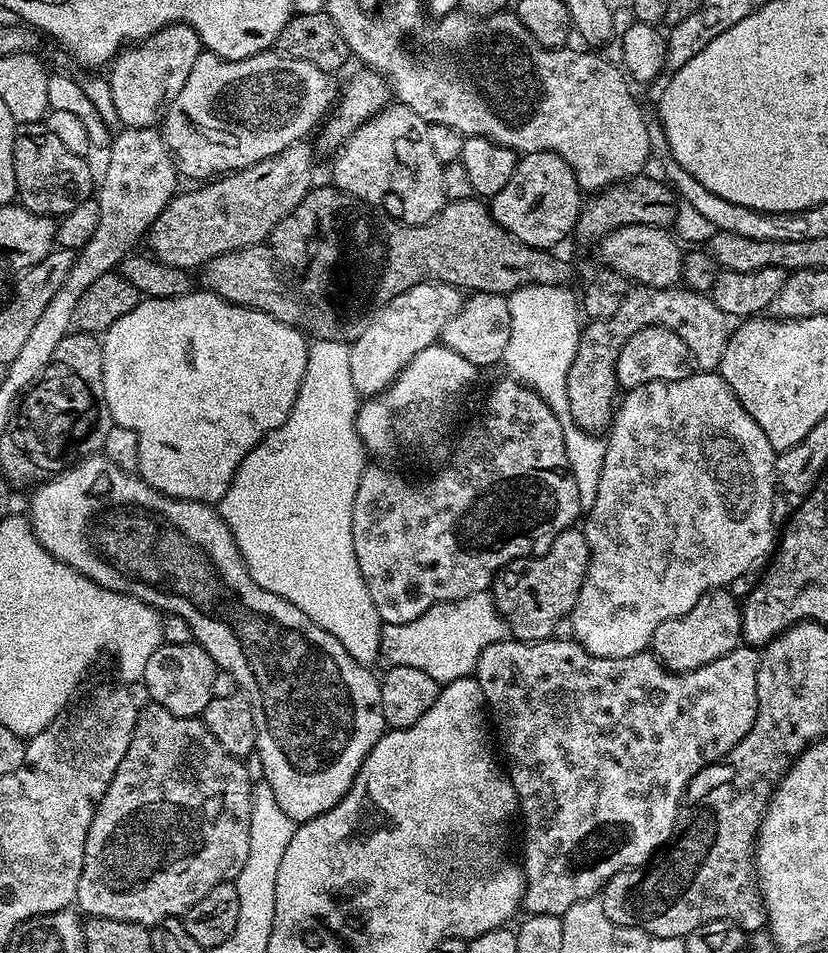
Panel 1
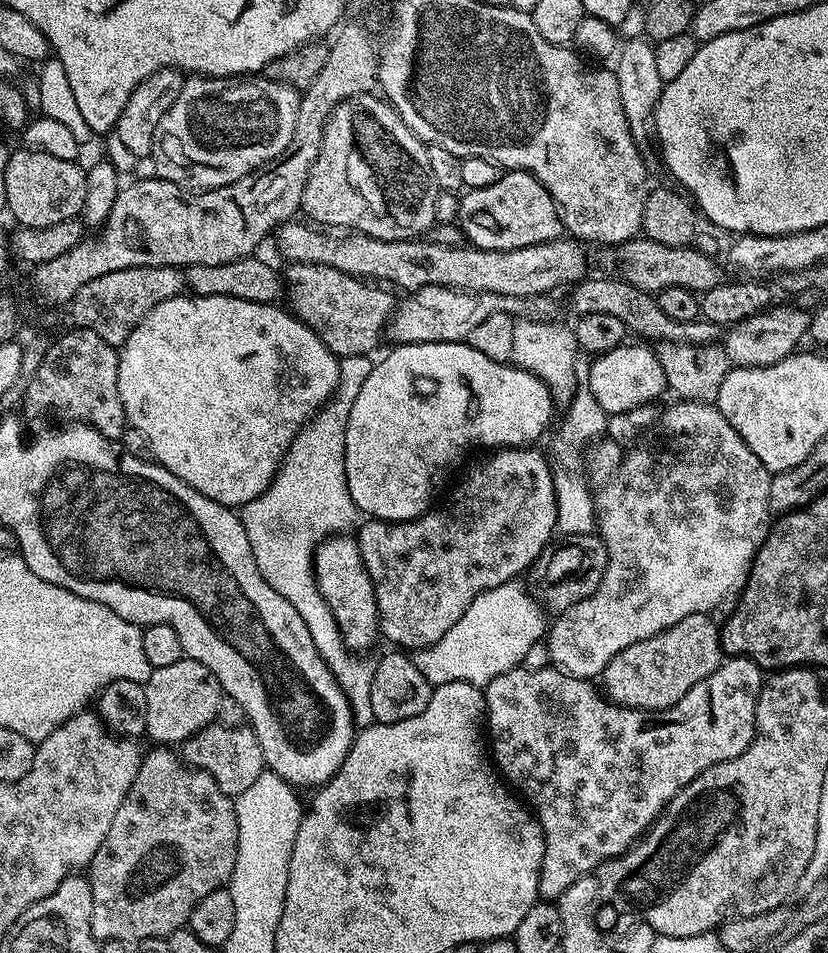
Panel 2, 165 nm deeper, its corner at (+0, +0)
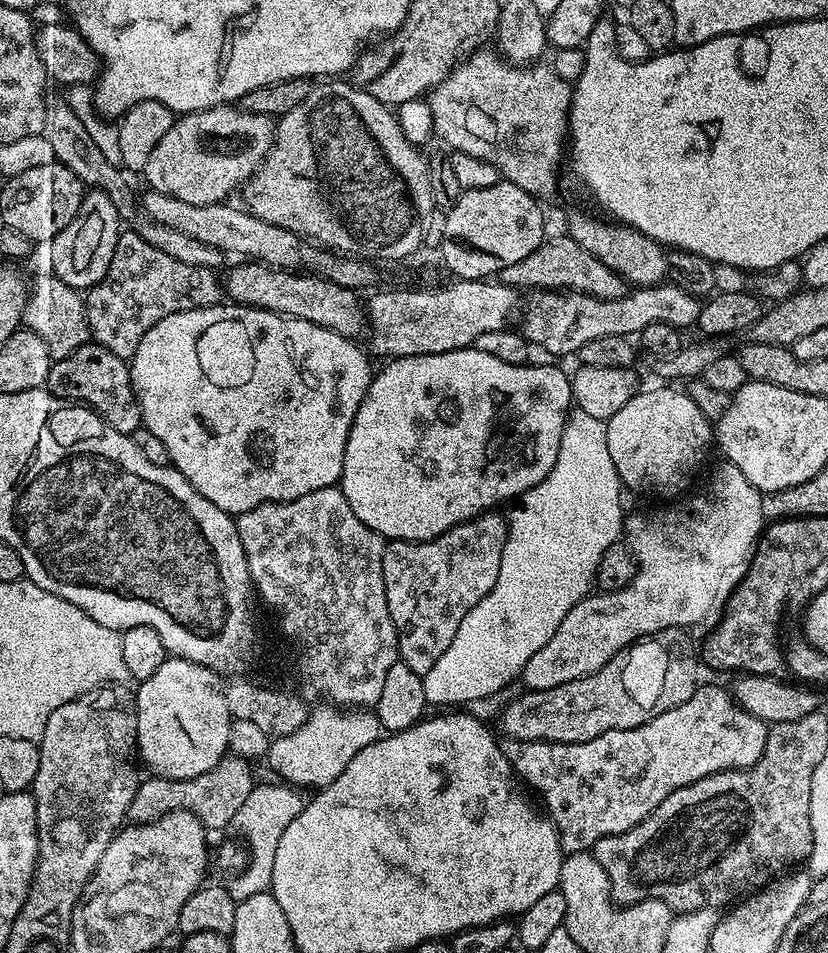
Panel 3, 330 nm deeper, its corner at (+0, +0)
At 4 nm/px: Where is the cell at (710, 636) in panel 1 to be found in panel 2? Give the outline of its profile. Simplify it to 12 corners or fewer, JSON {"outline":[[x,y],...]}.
{"outline":[[707,612],[614,654],[603,695],[674,706],[722,663]]}

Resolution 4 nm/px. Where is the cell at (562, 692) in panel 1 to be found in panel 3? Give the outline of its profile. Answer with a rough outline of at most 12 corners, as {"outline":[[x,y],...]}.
{"outline":[[727,687],[573,744],[505,739],[560,851],[754,766],[769,725]]}

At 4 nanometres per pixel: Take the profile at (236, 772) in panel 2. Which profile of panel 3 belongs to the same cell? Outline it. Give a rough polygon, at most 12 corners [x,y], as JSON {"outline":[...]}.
{"outline":[[228,754],[198,778],[141,779],[127,819],[189,812],[227,829],[254,786]]}

